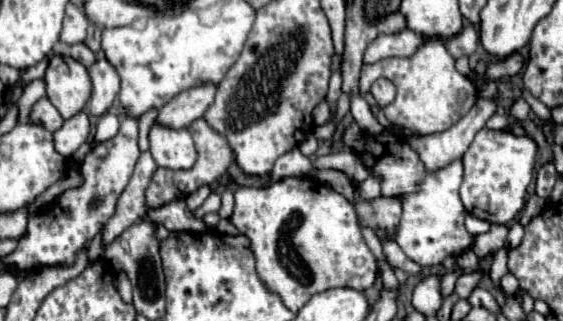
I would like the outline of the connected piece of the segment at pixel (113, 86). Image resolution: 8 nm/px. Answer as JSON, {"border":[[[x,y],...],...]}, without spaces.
{"border":[[[97,60],[93,68],[89,68],[89,74],[93,82],[93,94],[87,102],[87,110],[93,116],[99,116],[111,108],[119,94],[119,74],[107,60]]]}

